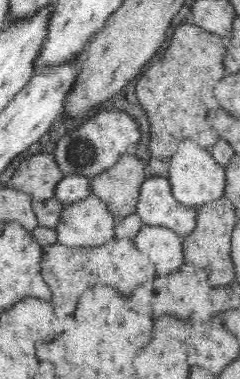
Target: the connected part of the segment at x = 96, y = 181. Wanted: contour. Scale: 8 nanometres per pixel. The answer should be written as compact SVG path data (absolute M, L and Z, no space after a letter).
M133 152L123 154L113 167L97 172L90 180L91 191L101 198L118 219L136 213L140 184L145 180L144 163Z

